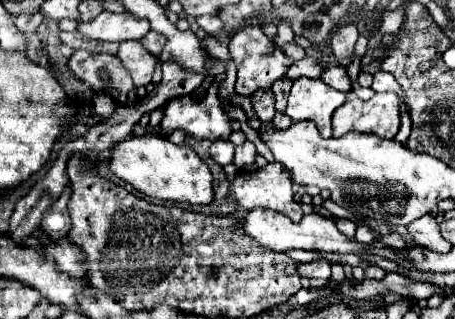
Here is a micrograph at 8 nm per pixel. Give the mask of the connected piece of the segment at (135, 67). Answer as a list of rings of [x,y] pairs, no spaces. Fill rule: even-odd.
[[[124,41],[120,43],[117,57],[125,61],[125,67],[129,69],[135,87],[147,87],[151,83],[153,69],[157,65],[157,57],[151,55],[140,41]]]

